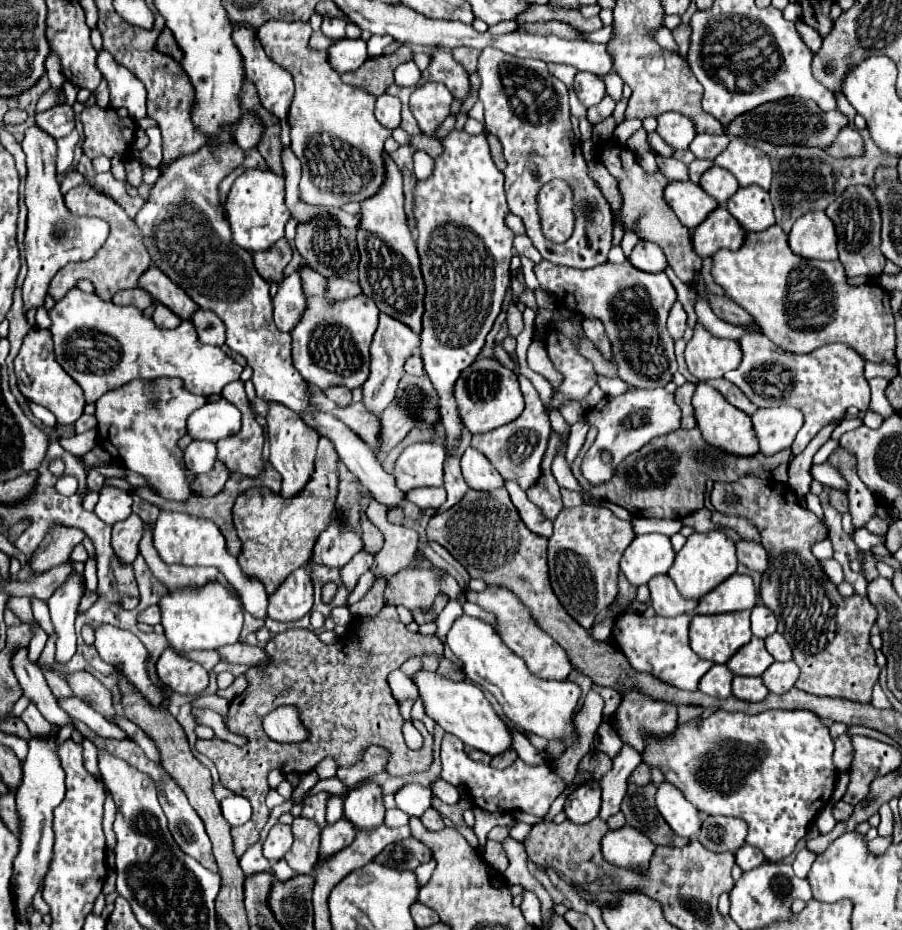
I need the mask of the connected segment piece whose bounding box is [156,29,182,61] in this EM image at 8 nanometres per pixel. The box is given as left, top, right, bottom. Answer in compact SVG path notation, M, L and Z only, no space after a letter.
M164 29L156 41L156 49L166 53L166 55L174 55L174 59L178 61L182 55L180 55L180 47L176 47L176 41L172 37L172 33L168 29Z

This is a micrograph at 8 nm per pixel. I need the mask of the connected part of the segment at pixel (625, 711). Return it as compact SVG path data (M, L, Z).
M628 695L616 711L616 731L620 739L636 747L642 755L648 737L666 739L678 727L676 707L668 703L656 703L654 699L640 699L640 695Z

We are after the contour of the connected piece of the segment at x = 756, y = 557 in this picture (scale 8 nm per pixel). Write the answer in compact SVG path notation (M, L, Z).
M744 539L736 543L736 555L738 555L738 561L744 563L750 571L758 571L758 573L768 571L768 553L762 545Z

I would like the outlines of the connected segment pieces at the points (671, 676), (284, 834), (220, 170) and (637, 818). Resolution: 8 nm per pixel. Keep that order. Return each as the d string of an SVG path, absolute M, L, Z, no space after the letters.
M620 613L616 617L618 627L612 627L612 639L618 639L618 649L626 655L630 665L640 673L650 673L656 679L670 683L678 689L696 691L700 679L712 667L710 661L702 661L692 649L688 639L690 615L682 613L676 617L652 617L646 619L642 613Z
M276 823L266 841L262 843L262 853L268 861L278 861L282 859L288 849L292 847L292 833L290 833L290 825L282 825L282 823Z
M230 133L220 135L220 147L202 147L196 155L186 155L184 159L178 159L168 167L168 171L160 169L160 179L156 181L150 199L144 203L142 211L136 215L136 225L140 227L144 235L144 245L148 247L152 255L152 263L160 267L176 285L180 285L196 305L216 311L220 319L226 323L226 345L232 351L238 351L246 363L252 367L252 383L256 387L256 393L260 399L266 401L276 401L286 405L288 409L296 411L302 415L304 411L314 411L314 407L308 401L308 389L306 381L302 375L292 367L292 357L290 357L290 333L282 333L274 319L272 319L272 299L268 297L270 285L264 281L254 263L252 263L252 253L246 249L238 247L232 243L232 231L230 225L224 217L224 211L220 209L218 203L218 183L242 163L242 149L232 141Z
M630 783L626 797L620 805L622 813L626 815L626 823L648 835L656 845L684 847L688 839L680 839L678 835L672 835L672 831L668 831L668 823L664 823L660 811L656 809L654 795L656 785L638 787Z

